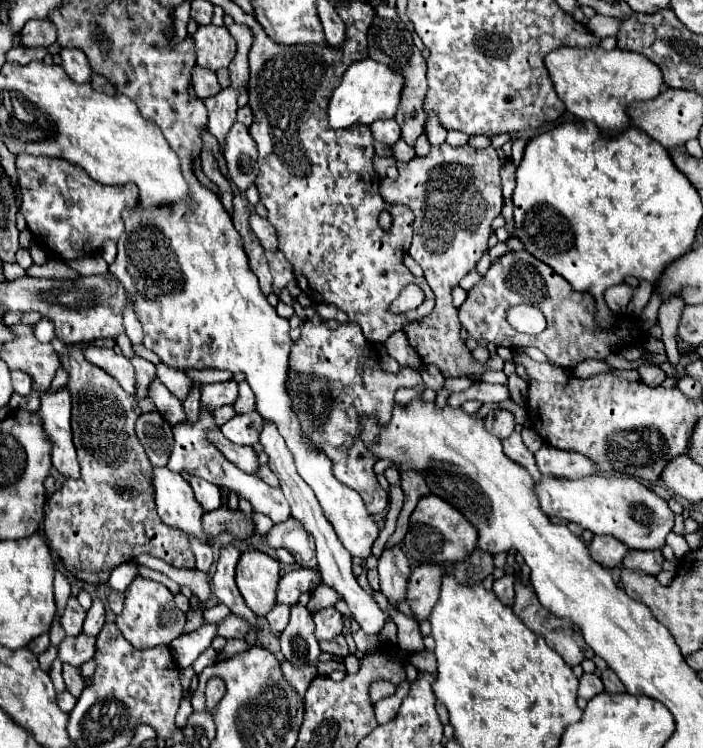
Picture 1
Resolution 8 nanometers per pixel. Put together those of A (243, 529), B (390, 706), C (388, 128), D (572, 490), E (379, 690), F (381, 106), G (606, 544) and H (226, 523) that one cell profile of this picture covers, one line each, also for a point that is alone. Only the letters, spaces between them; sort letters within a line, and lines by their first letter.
A H
B
C
D
E
F
G

